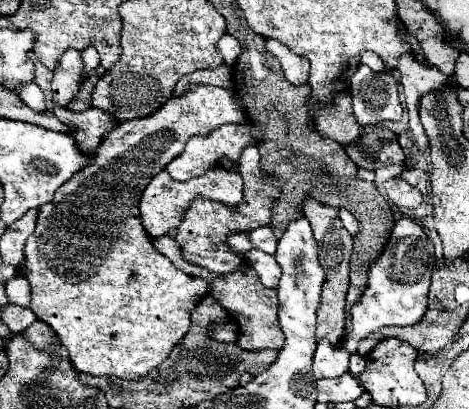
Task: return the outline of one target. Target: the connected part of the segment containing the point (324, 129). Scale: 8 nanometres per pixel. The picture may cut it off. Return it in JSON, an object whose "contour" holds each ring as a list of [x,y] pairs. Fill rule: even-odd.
{"contour":[[[340,92],[330,102],[330,106],[322,106],[316,116],[316,128],[326,138],[334,138],[338,144],[346,146],[358,138],[360,126],[352,114],[352,96],[350,92]]]}

